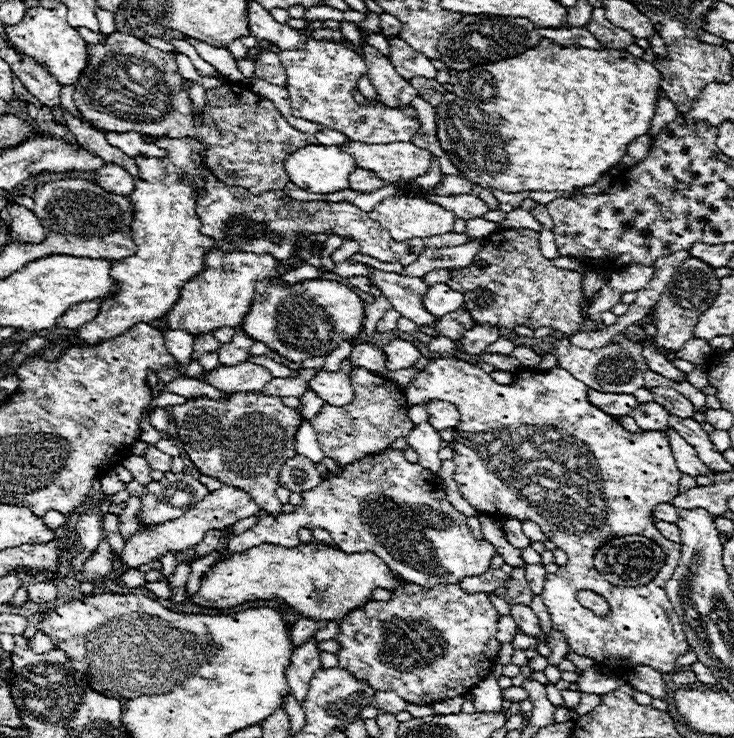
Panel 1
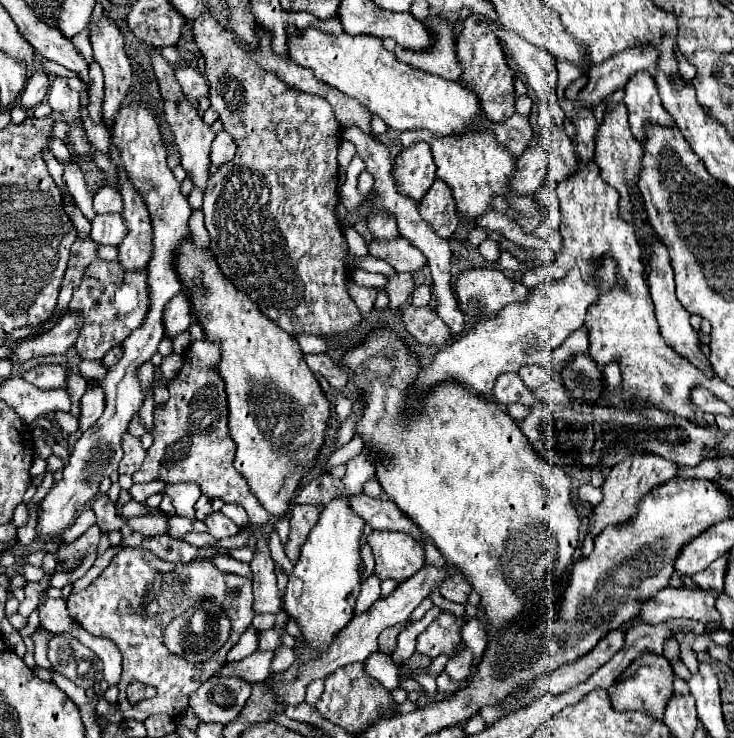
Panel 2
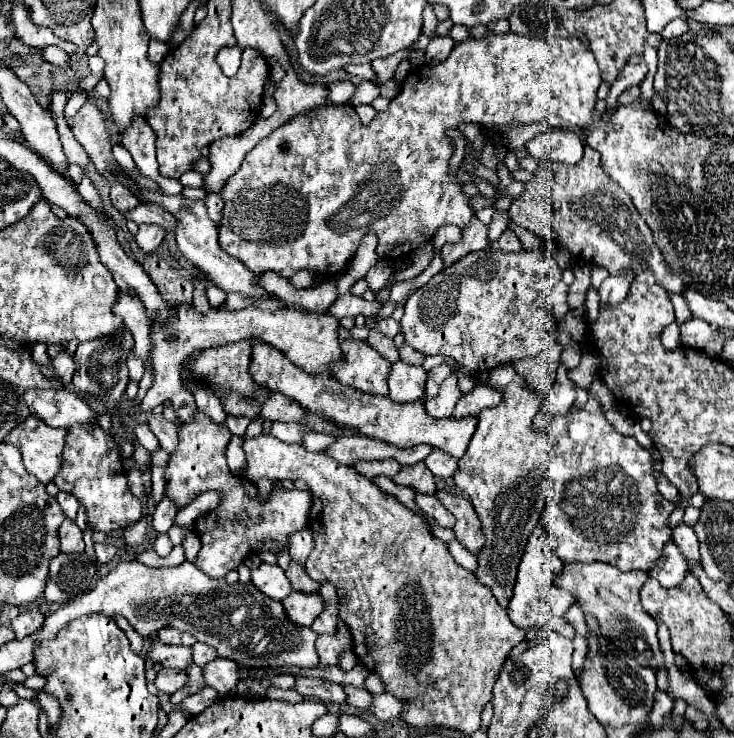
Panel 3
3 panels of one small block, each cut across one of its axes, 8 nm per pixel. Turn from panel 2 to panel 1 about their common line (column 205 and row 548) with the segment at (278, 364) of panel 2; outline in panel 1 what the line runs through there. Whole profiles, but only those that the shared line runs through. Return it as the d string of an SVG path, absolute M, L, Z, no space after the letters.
M310 542L300 544L296 548L284 548L284 546L254 546L246 552L232 554L220 562L216 562L200 582L200 590L190 598L194 604L202 608L234 608L244 602L256 602L256 600L282 600L288 604L294 612L302 614L310 620L340 620L344 614L348 614L352 608L362 606L372 598L374 588L386 588L394 590L396 586L402 586L398 576L390 574L388 566L376 556L376 554L344 554L342 550L334 550L322 542Z

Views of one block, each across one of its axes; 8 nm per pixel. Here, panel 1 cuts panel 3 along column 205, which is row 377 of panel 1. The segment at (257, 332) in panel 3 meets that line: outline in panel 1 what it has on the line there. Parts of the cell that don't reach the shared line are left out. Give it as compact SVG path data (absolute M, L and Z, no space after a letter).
M318 372L310 380L310 390L332 406L346 406L354 400L350 376L342 372Z

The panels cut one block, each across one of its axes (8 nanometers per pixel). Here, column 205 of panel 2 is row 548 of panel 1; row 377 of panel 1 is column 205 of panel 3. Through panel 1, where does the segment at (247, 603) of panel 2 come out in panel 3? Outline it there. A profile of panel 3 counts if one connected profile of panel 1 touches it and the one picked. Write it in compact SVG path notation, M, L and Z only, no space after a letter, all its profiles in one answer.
M202 412L196 414L194 422L180 426L180 444L178 452L170 454L170 464L166 472L166 494L180 506L192 502L198 494L206 490L220 490L224 494L220 506L214 512L208 512L208 522L196 522L200 532L202 548L198 552L198 568L208 576L224 578L228 570L234 570L250 552L272 550L288 542L288 534L306 528L308 510L310 510L310 492L306 490L272 490L266 502L258 502L256 486L250 480L230 474L226 464L226 444L230 440L230 430L226 426L214 424Z

